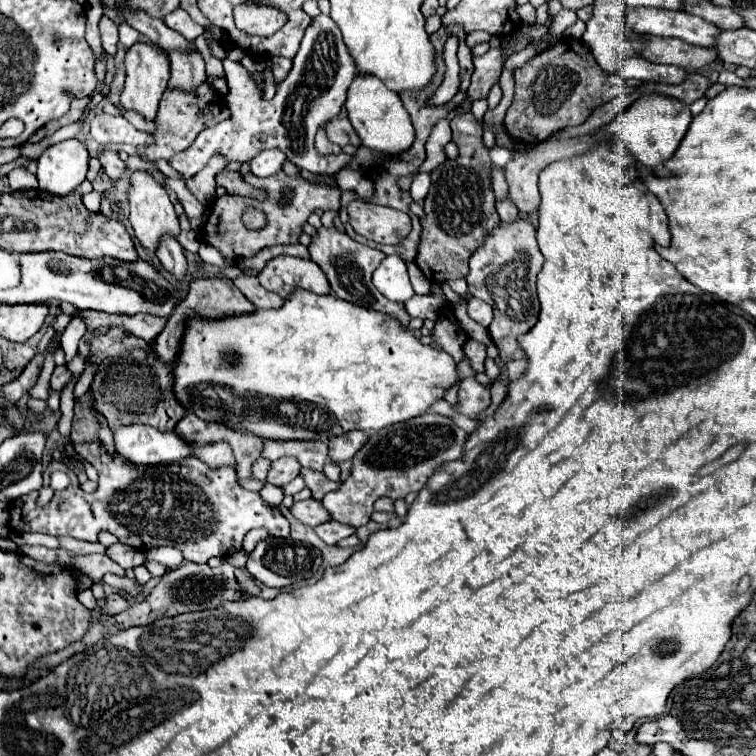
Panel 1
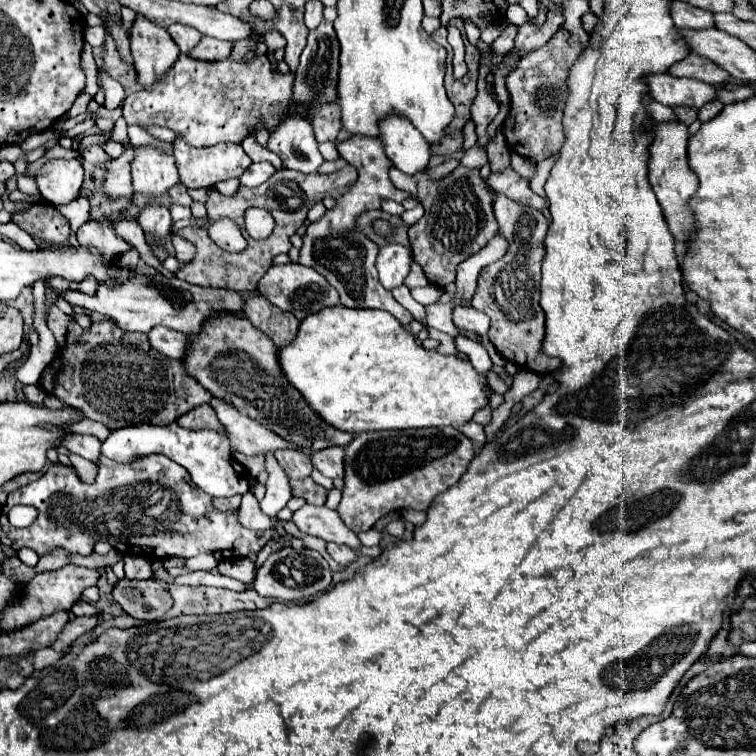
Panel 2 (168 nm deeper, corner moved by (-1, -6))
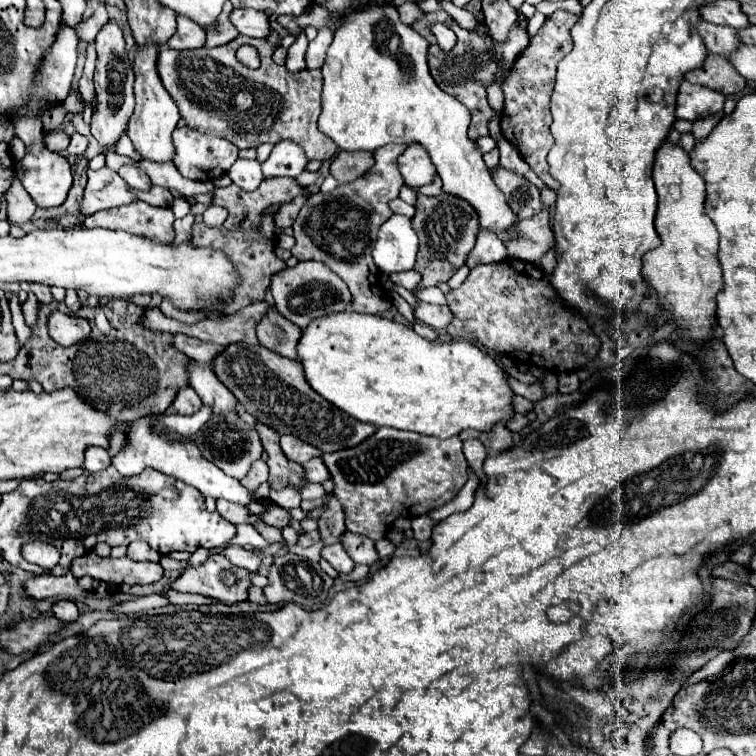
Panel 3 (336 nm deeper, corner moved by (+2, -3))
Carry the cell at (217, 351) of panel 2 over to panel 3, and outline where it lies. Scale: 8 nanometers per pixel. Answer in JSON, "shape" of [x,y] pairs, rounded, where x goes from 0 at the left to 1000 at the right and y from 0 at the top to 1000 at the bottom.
{"shape":[[[306,455],[282,476],[282,489],[332,550],[369,574],[396,577],[398,582],[419,590],[425,598],[446,598],[451,593],[475,590],[499,569],[493,561],[478,561],[475,556],[456,550],[456,545],[440,540],[440,534],[419,524],[419,519],[409,513],[396,479],[366,471],[348,458]]]}

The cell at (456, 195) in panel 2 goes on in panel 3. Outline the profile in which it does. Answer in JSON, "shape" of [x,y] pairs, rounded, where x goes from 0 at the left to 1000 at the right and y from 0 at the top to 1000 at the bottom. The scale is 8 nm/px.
{"shape":[[[589,254],[575,262],[554,257],[549,275],[552,280],[544,288],[544,294],[557,320],[549,357],[557,360],[554,381],[567,381],[578,378],[581,373],[591,373],[618,347],[618,339],[628,325],[628,315],[634,307],[631,280],[620,270],[615,270],[615,265],[607,265]]]}

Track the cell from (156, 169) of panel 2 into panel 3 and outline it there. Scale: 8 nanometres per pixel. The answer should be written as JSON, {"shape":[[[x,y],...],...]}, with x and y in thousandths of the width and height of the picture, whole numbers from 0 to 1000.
{"shape":[[[187,58],[181,61],[179,79],[176,79],[176,95],[179,95],[179,148],[171,159],[171,183],[179,193],[179,198],[192,209],[202,214],[226,214],[229,209],[229,190],[226,190],[226,175],[231,172],[237,161],[237,146],[218,119],[210,95],[208,95],[208,58]]]}

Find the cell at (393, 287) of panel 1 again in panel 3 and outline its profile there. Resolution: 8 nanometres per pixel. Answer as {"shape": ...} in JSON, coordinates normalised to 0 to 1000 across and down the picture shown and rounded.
{"shape":[[[520,283],[501,304],[501,315],[493,328],[493,344],[499,354],[512,362],[544,357],[552,328],[554,315],[544,302],[544,288]]]}

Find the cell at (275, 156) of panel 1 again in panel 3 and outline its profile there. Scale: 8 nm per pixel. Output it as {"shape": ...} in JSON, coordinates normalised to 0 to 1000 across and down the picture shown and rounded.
{"shape":[[[313,212],[300,230],[308,238],[308,243],[313,243],[321,251],[337,251],[348,238],[345,217],[340,212]]]}

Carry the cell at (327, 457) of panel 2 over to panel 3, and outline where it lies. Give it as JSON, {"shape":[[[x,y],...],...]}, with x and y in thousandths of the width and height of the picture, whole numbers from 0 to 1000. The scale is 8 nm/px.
{"shape":[[[411,606],[409,611],[403,611],[401,624],[403,624],[406,638],[427,638],[435,632],[435,622],[430,619],[425,606]]]}

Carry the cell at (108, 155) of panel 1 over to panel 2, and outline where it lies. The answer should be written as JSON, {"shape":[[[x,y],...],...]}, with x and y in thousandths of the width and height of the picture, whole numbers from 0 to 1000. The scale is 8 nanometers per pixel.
{"shape":[[[132,192],[116,194],[116,197],[108,202],[108,208],[111,208],[111,213],[119,213],[122,218],[140,218],[140,216],[148,213],[148,208],[146,208]]]}

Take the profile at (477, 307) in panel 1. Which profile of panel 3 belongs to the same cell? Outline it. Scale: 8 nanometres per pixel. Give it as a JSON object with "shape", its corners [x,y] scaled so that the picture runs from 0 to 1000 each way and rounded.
{"shape":[[[552,397],[546,413],[554,426],[570,431],[573,437],[586,437],[597,426],[594,405],[575,405],[575,402],[562,402],[562,399]]]}

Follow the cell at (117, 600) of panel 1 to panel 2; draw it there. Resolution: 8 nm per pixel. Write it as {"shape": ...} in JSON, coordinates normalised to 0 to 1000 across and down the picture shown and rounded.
{"shape":[[[119,813],[119,816],[98,816],[98,819],[95,819],[95,821],[85,829],[85,835],[79,837],[79,843],[71,848],[69,858],[82,861],[82,858],[93,856],[93,853],[95,853],[95,848],[98,848],[98,845],[103,845],[108,837],[122,835],[122,832],[127,829],[130,819],[132,819],[132,813]]]}

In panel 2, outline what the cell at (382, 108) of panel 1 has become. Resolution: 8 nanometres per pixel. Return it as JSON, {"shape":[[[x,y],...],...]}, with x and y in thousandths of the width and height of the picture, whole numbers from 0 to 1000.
{"shape":[[[508,152],[508,157],[503,157],[500,184],[508,189],[508,202],[519,218],[532,229],[548,231],[558,226],[569,210],[566,187],[532,152]]]}

